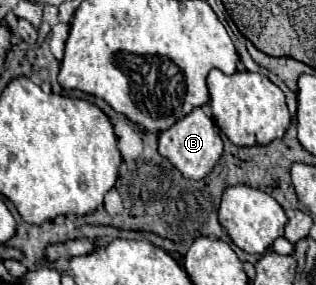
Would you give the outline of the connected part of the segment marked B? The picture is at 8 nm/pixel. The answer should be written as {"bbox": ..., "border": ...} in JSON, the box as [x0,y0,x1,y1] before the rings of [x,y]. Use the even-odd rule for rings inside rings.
{"bbox":[159,108,223,180],"border":[[[195,108],[185,118],[177,120],[169,130],[159,134],[159,154],[167,158],[185,178],[201,180],[219,162],[223,154],[223,142],[219,138],[219,130],[215,122],[209,116],[205,116],[201,108]]]}

